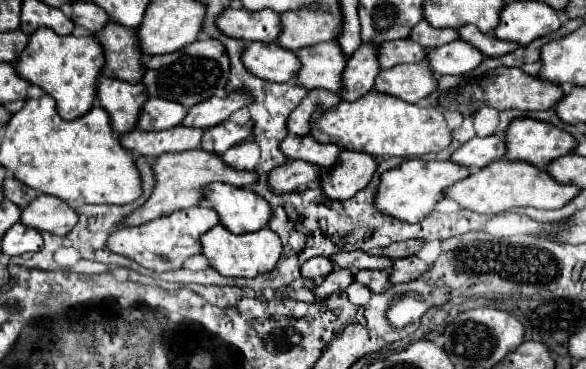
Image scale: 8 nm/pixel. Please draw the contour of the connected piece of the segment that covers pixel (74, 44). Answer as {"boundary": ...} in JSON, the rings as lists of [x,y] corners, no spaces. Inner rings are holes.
{"boundary":[[[38,29],[30,37],[26,51],[22,51],[16,63],[16,71],[20,77],[30,81],[32,85],[42,87],[56,99],[58,115],[62,115],[64,119],[78,119],[86,115],[96,101],[96,87],[104,61],[104,49],[94,35],[60,37],[50,29]]]}

